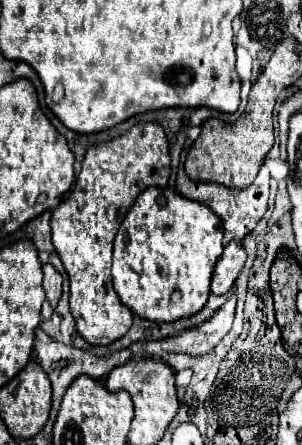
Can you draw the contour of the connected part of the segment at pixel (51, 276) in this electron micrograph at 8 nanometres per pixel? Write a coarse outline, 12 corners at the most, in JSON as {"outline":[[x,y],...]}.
{"outline":[[44,264],[42,318],[48,320],[62,294],[62,276]]}

